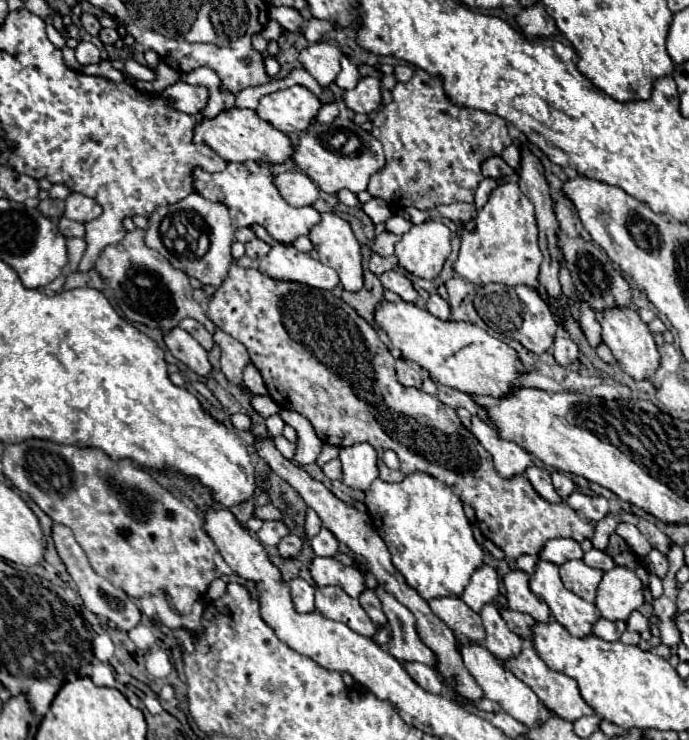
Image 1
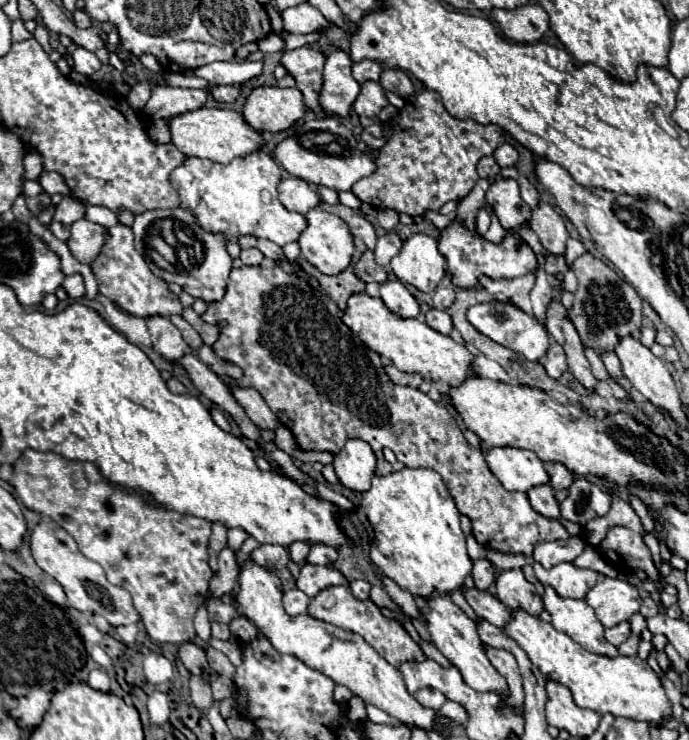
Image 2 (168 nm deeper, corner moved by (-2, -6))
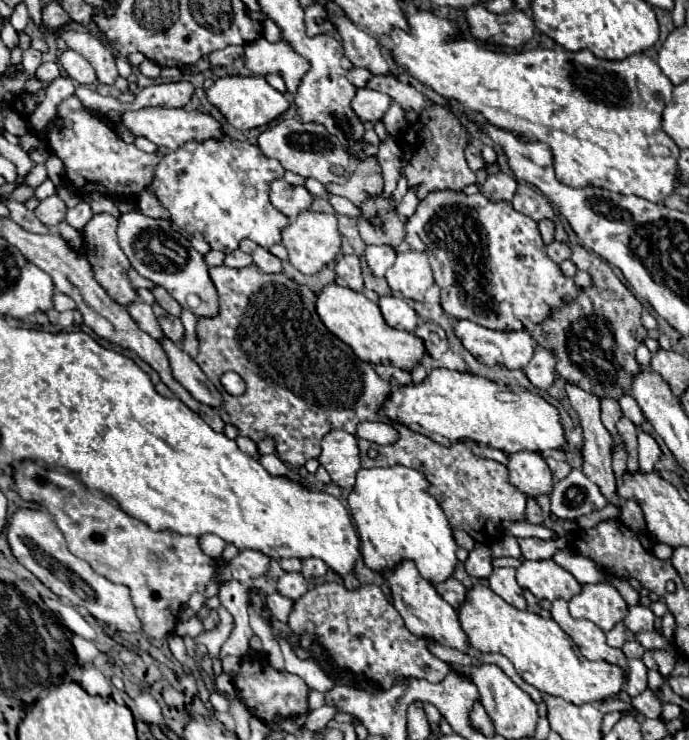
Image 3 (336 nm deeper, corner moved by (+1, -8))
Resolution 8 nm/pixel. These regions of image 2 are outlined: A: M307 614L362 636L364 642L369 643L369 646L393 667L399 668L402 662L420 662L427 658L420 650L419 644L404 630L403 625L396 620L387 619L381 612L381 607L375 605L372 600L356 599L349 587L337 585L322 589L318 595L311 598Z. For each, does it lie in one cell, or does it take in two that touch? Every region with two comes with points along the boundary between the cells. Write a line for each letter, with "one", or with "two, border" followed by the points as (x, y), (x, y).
A: one

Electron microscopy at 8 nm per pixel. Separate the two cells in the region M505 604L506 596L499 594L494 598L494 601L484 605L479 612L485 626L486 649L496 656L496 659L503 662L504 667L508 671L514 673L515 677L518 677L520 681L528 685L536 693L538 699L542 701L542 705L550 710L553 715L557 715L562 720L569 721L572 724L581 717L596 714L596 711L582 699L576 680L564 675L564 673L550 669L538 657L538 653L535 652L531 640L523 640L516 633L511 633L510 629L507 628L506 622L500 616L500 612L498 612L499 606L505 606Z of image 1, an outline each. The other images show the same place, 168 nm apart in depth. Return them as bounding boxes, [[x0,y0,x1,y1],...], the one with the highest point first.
[[479,595,523,662],[503,640,596,724]]

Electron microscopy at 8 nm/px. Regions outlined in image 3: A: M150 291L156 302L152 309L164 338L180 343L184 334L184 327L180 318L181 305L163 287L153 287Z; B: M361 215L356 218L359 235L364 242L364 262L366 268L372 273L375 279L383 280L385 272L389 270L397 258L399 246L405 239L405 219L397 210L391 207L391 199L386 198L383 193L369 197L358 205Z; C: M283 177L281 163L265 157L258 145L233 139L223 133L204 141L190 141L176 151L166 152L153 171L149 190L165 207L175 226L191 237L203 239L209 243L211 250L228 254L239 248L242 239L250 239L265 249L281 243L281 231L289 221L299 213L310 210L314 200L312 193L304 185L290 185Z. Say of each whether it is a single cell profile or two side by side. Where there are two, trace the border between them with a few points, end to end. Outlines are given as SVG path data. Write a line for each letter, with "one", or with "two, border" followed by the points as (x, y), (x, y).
A: two, border (156, 301), (170, 314), (179, 317)
B: two, border (365, 247), (370, 244), (386, 244), (396, 253)
C: two, border (282, 179), (278, 178), (270, 183), (268, 198), (276, 208), (290, 219)

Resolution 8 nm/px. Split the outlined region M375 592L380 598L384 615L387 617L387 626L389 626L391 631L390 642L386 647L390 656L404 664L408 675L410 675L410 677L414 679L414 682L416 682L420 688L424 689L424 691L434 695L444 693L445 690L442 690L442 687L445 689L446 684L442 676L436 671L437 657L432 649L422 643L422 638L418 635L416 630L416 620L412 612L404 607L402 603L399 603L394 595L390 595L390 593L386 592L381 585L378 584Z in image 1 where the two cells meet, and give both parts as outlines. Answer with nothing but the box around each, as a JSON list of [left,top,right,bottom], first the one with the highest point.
[[375,584,437,671],[404,662,446,695]]

